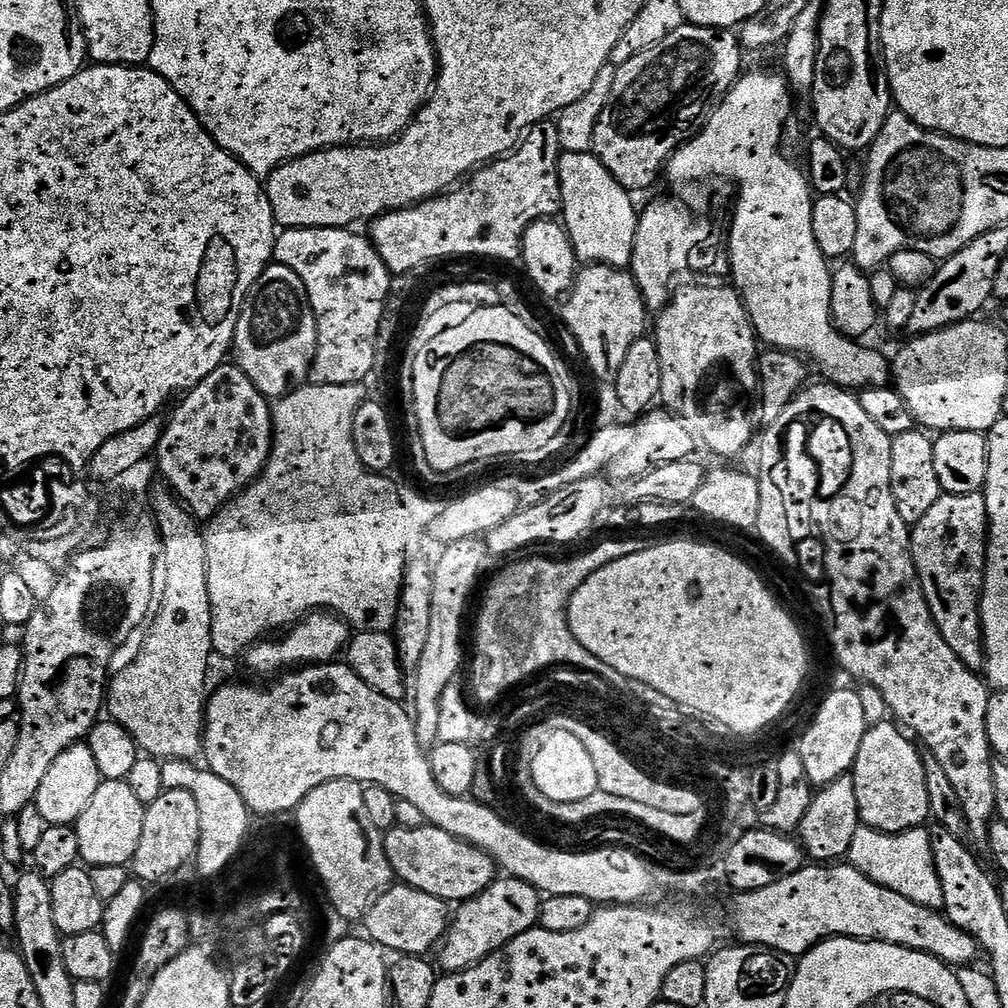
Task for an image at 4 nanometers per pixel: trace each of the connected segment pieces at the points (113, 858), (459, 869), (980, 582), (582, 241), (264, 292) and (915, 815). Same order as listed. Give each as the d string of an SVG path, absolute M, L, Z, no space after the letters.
M101 779L94 798L90 800L90 806L86 806L74 825L80 847L80 860L93 868L131 865L138 850L138 842L142 842L145 807L145 804L138 802L134 790L130 790L127 779Z
M395 827L384 836L384 849L393 873L403 883L434 894L445 902L463 902L485 892L498 876L498 865L488 853L451 836L446 830Z
M983 491L961 496L942 494L934 507L911 529L912 561L916 567L918 578L922 582L922 590L926 602L930 606L930 614L942 634L946 638L946 646L958 654L958 658L968 668L980 670L985 667L984 625L980 623L980 605L984 595L984 569L988 566L988 511Z
M564 152L559 159L560 193L562 194L562 224L576 252L577 261L585 265L608 264L611 268L627 269L632 263L634 234L638 230L638 207L633 193L623 188L592 152Z
M269 264L248 291L240 311L234 341L235 363L264 396L279 398L309 383L317 346L316 315L302 278L290 266Z
M889 721L869 727L850 775L863 827L882 833L909 832L923 827L931 819L924 756L921 749L908 740L905 731L895 721Z

